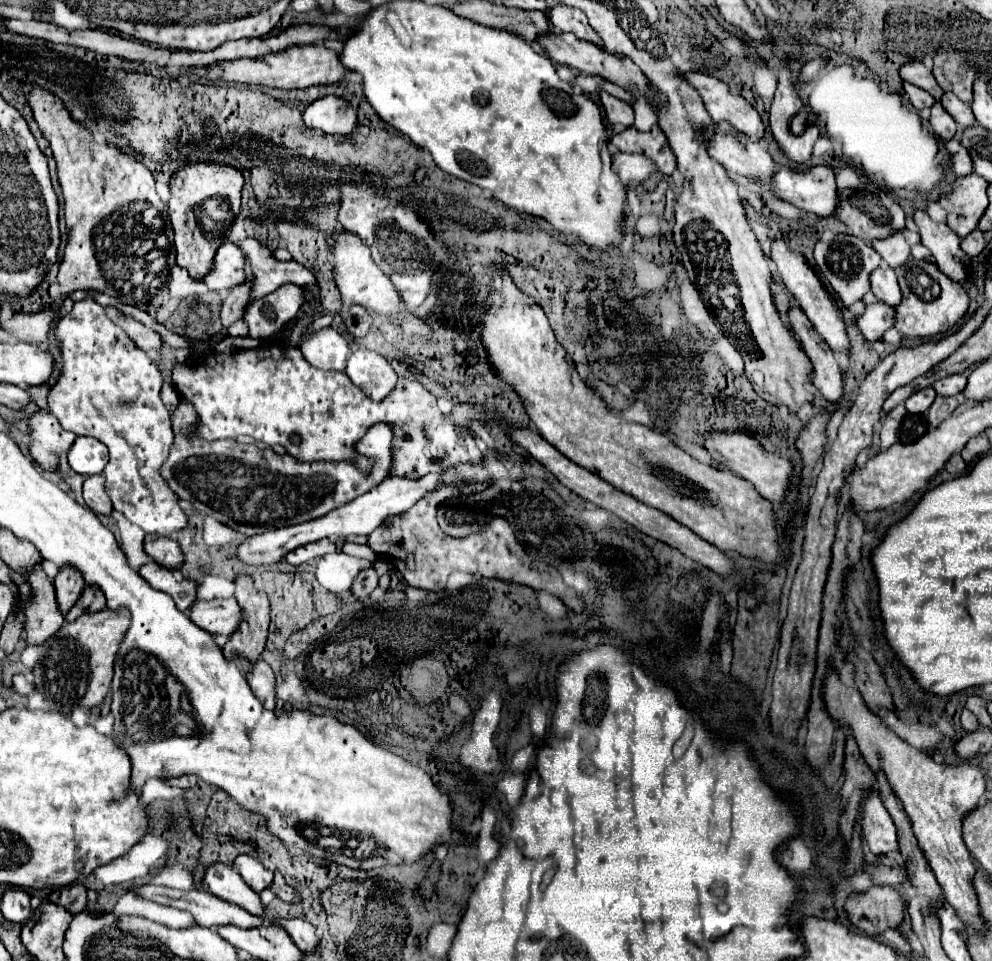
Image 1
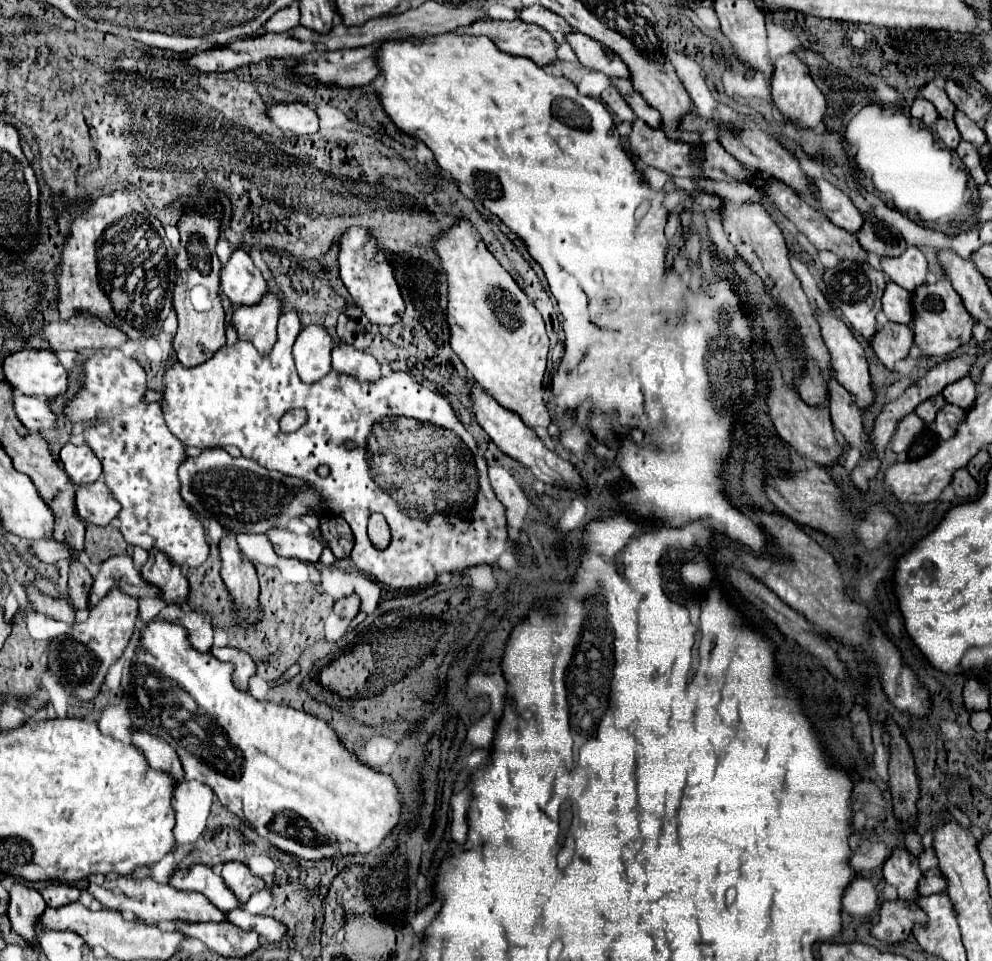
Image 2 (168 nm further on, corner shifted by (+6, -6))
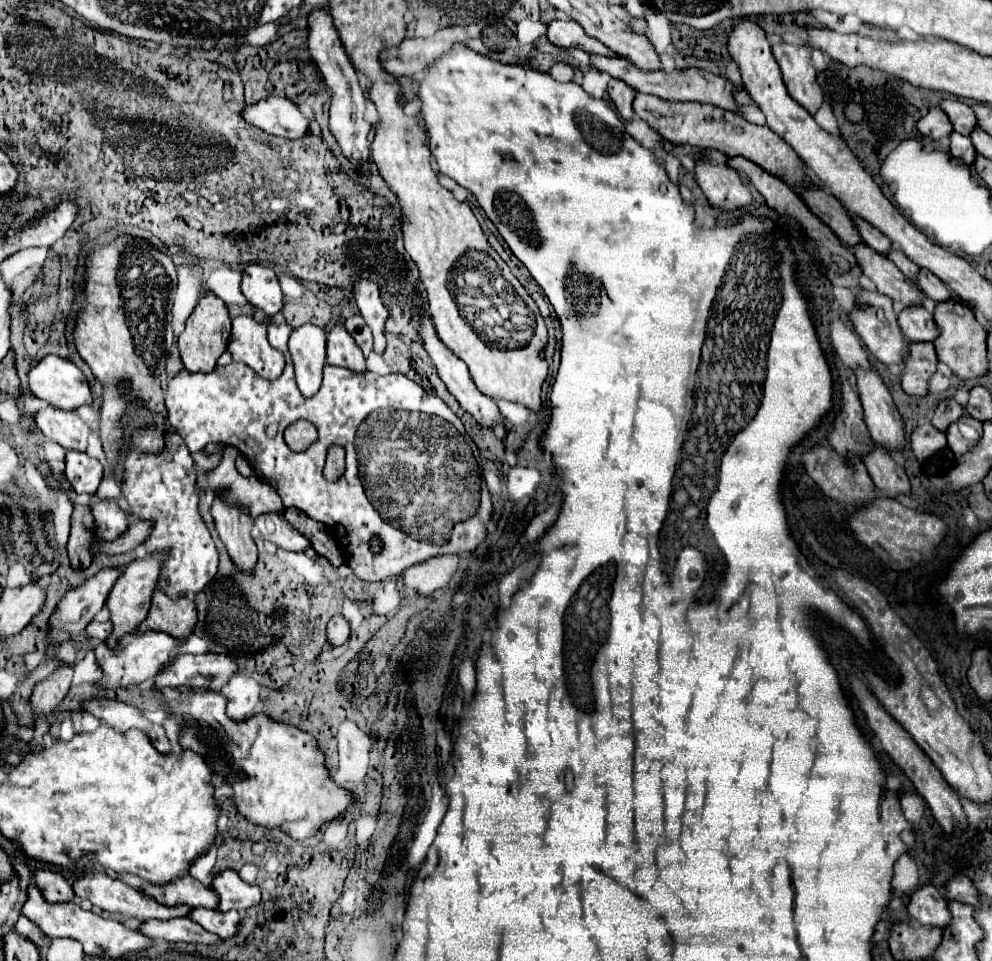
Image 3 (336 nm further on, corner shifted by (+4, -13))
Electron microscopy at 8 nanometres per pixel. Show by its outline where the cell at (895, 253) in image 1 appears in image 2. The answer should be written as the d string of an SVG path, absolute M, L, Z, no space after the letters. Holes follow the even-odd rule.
M908 246L900 258L882 258L880 266L884 274L888 274L898 286L910 292L926 284L928 262L916 246Z

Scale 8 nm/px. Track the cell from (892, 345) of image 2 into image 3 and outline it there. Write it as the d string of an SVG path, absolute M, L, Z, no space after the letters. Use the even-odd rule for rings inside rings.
M910 343L908 345L908 355L902 361L902 373L900 373L900 383L902 389L908 395L926 395L928 393L928 377L936 371L936 353L932 343Z

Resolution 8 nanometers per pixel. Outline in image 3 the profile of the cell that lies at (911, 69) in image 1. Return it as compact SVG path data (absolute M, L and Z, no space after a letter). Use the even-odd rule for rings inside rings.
M946 99L940 103L940 109L948 115L950 123L954 125L954 131L968 135L972 131L972 127L976 127L976 117L970 109L970 105L956 101L956 99Z

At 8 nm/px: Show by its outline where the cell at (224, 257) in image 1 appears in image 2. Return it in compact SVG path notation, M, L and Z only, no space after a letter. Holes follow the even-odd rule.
M236 250L222 268L222 292L236 304L258 304L268 292L268 282L246 250Z

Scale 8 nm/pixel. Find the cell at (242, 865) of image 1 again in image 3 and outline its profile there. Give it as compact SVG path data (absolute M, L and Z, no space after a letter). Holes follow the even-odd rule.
M228 869L218 873L212 881L212 887L220 897L218 911L246 911L260 903L260 887L242 881L238 871Z

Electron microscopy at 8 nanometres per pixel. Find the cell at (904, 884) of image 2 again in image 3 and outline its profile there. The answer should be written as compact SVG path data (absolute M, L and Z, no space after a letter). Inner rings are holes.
M922 885L910 895L908 913L922 925L946 927L950 921L948 901L940 895L934 885Z

